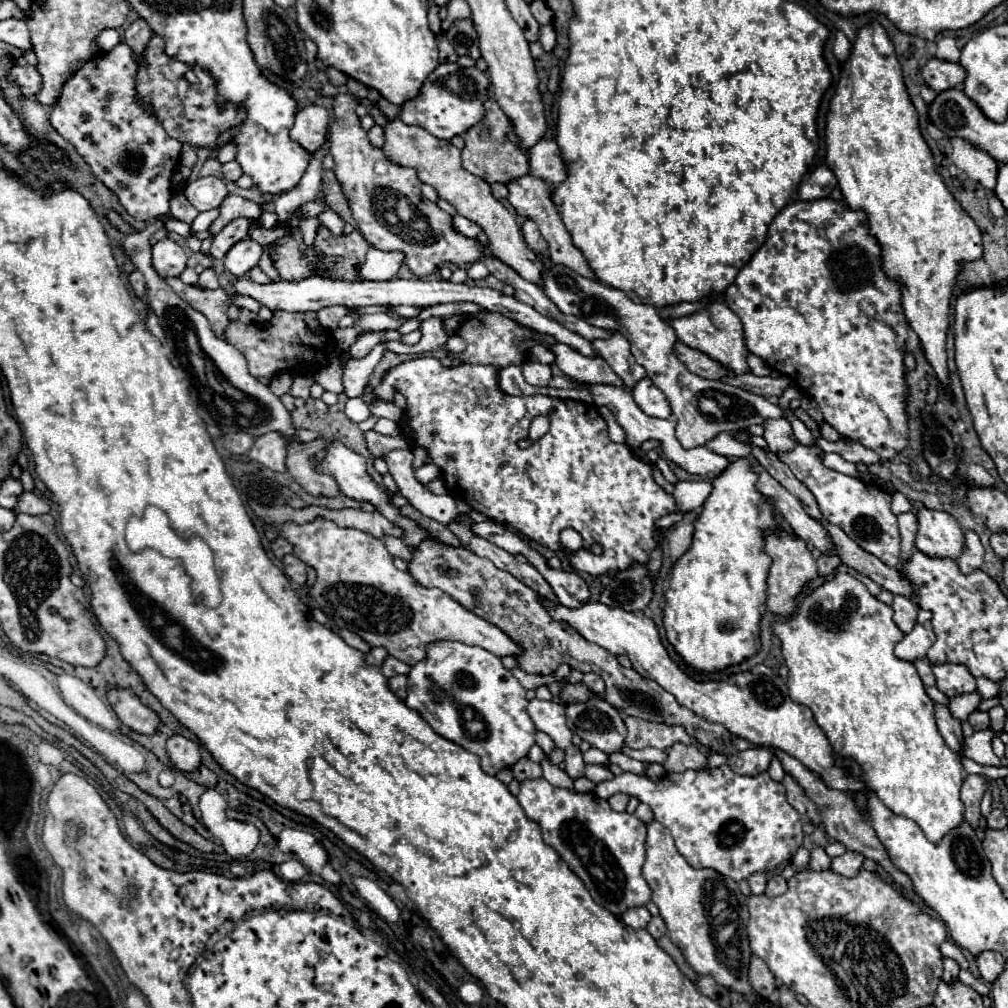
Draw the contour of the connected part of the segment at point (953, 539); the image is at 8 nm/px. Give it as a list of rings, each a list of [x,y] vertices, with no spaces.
[[[921,509],[917,513],[917,519],[919,519],[919,531],[915,535],[917,551],[935,559],[947,557],[957,561],[965,543],[961,525],[949,513],[933,509]]]

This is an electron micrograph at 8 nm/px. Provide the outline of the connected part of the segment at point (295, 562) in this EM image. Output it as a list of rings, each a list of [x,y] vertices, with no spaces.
[[[285,555],[285,557],[283,557],[283,569],[285,569],[285,575],[287,575],[293,583],[305,585],[307,567],[305,567],[303,561],[299,561],[295,555]]]

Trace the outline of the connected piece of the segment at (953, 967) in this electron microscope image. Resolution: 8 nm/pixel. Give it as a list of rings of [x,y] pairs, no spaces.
[[[945,959],[945,969],[943,969],[943,981],[945,983],[953,983],[953,979],[957,979],[959,975],[959,965],[953,959]]]

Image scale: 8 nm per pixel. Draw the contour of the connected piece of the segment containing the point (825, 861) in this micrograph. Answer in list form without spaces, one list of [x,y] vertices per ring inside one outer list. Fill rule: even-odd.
[[[821,847],[811,851],[809,867],[811,867],[813,871],[825,871],[825,869],[829,869],[829,865],[831,865],[831,857],[829,857]]]

